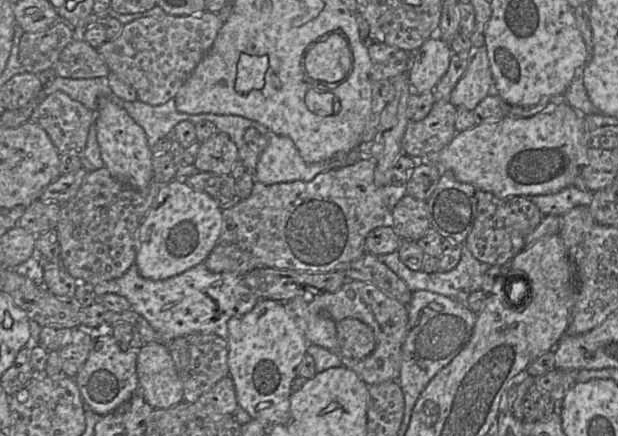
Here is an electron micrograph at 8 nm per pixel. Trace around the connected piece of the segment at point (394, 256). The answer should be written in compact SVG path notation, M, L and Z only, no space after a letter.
M466 244L462 245L461 259L457 266L448 272L437 271L434 273L426 273L422 270L413 271L409 269L399 258L398 251L378 256L380 260L387 265L399 278L401 278L408 288L412 291L430 291L437 293L461 303L466 303L469 295L477 290L482 289L484 275L491 267L488 264L477 260L469 251Z

